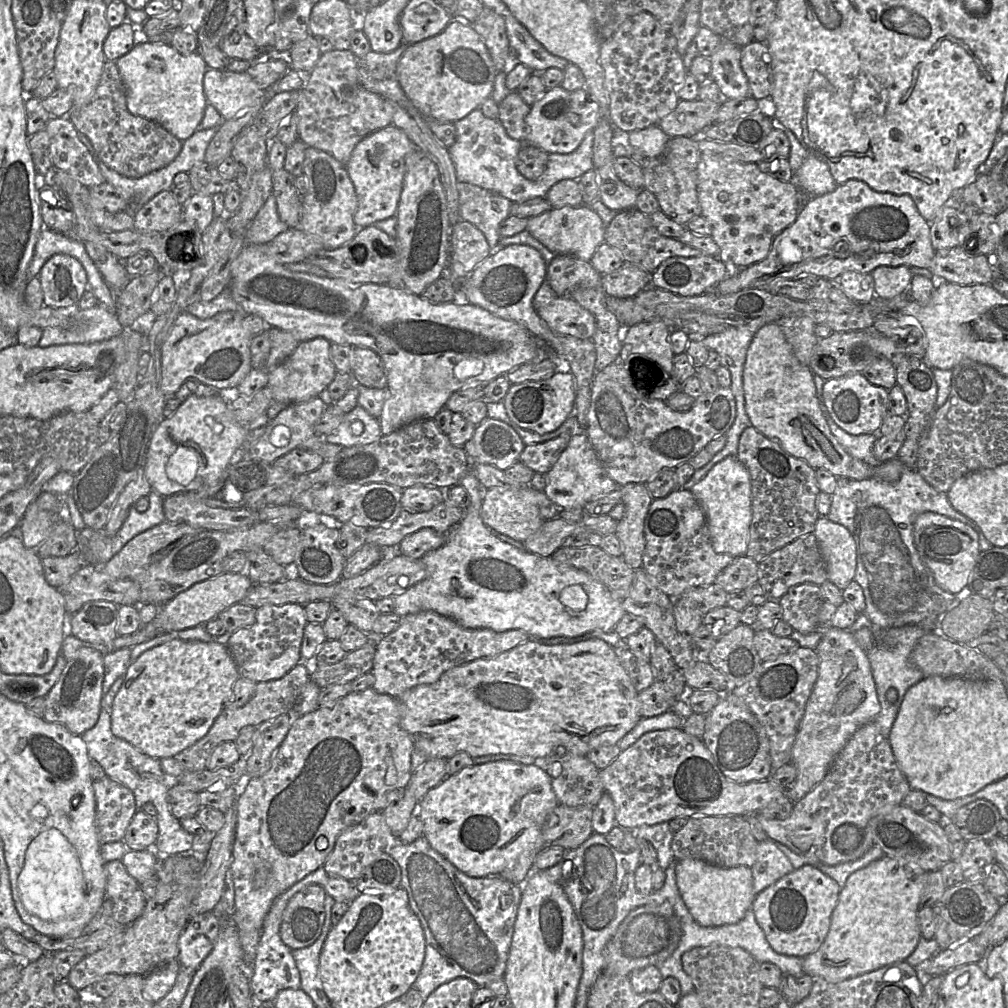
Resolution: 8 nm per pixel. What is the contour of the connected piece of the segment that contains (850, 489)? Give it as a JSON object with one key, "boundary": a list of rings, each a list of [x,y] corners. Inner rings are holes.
{"boundary":[[[905,468],[900,480],[895,483],[875,478],[864,480],[837,478],[837,487],[832,494],[832,504],[826,518],[846,527],[855,540],[857,568],[854,581],[862,587],[866,604],[865,614],[859,614],[854,624],[847,630],[855,633],[872,624],[890,628],[918,625],[927,617],[938,617],[940,620],[947,611],[957,606],[962,600],[941,589],[936,584],[932,572],[923,564],[914,543],[914,522],[917,516],[924,512],[933,512],[961,521],[978,533],[980,551],[989,550],[994,546],[986,539],[981,528],[956,511],[950,504],[947,494],[935,490],[916,469]]]}

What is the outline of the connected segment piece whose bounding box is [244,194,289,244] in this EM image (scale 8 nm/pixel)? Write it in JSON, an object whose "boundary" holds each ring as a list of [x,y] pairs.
{"boundary":[[[271,194],[245,231],[245,242],[267,244],[288,229],[278,215],[276,199]]]}

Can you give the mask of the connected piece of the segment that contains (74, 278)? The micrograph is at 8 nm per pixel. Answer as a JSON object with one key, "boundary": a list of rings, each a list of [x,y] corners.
{"boundary":[[[56,254],[49,258],[37,277],[43,292],[43,305],[49,307],[75,306],[88,288],[83,266],[66,254]]]}

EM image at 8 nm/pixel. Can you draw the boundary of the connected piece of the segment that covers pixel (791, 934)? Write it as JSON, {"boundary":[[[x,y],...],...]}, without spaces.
{"boundary":[[[804,865],[758,893],[752,910],[770,946],[779,954],[804,958],[823,944],[841,888],[812,865]]]}

